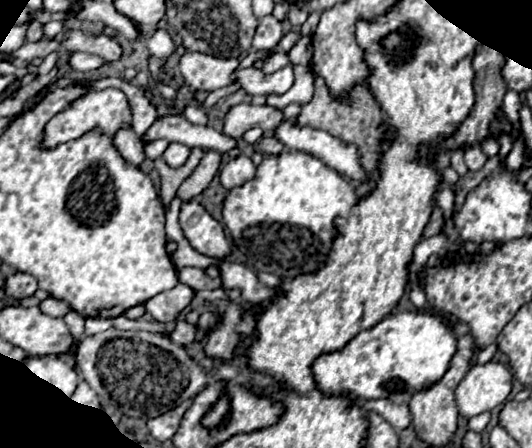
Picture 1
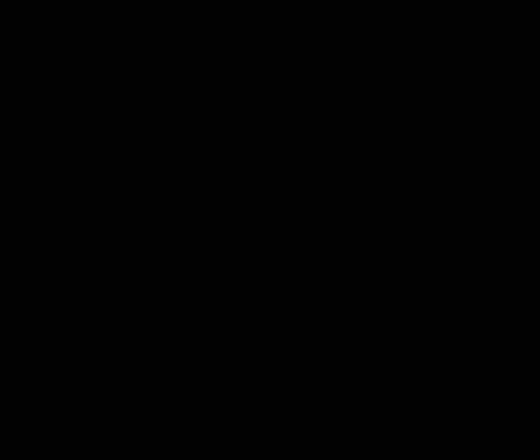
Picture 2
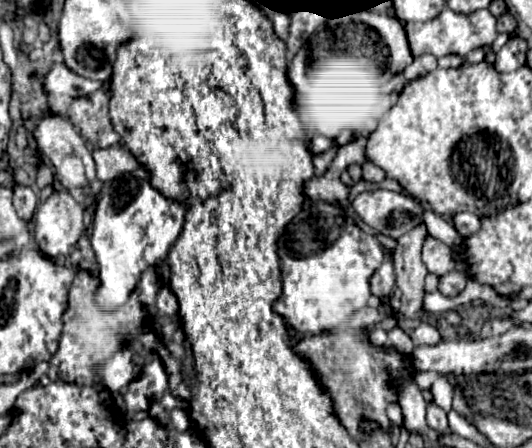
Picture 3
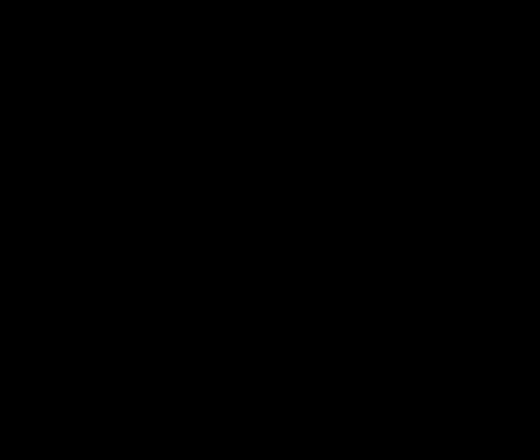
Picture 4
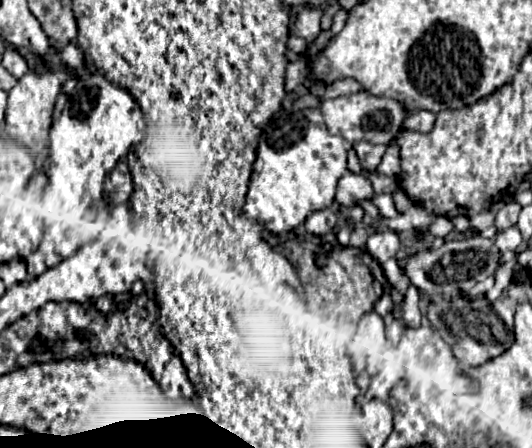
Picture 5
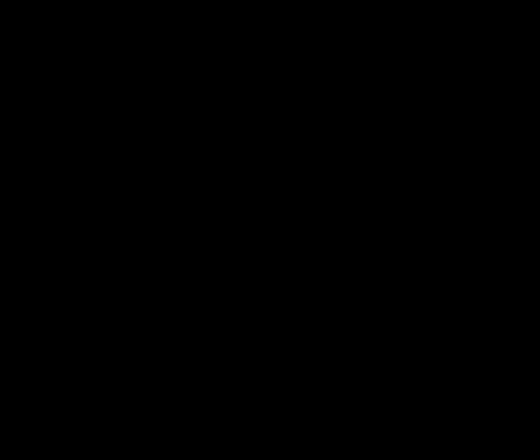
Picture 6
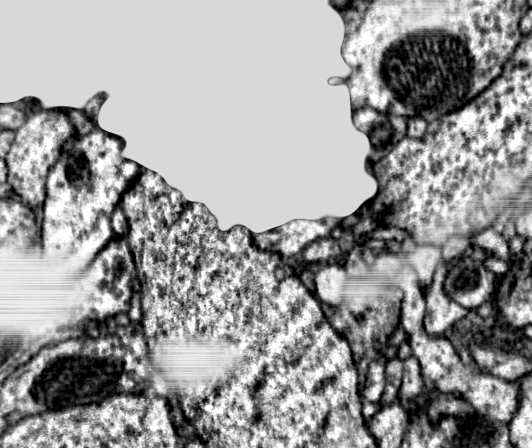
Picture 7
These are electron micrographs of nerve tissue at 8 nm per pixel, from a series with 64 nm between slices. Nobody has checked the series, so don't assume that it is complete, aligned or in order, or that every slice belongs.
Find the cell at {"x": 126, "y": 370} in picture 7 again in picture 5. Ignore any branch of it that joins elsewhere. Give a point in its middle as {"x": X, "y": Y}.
{"x": 67, "y": 330}

